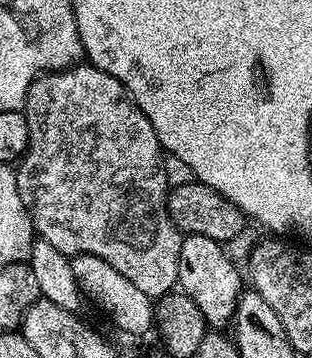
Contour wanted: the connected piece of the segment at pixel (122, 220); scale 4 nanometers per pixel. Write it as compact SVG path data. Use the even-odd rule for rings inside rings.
M73 63L67 69L58 69L37 77L28 89L28 98L24 101L22 112L28 121L28 152L24 154L18 165L20 176L18 184L22 203L28 211L28 216L32 219L32 227L38 234L39 240L58 247L58 251L62 251L70 259L80 253L96 255L100 259L104 259L115 270L126 275L131 283L134 283L150 298L159 299L165 293L173 292L177 288L179 279L178 259L182 234L168 214L169 176L164 171L164 157L158 135L154 135L154 127L150 127L150 119L146 119L146 115L138 107L135 99L126 91L123 83L114 79L114 75L99 69L97 65Z

